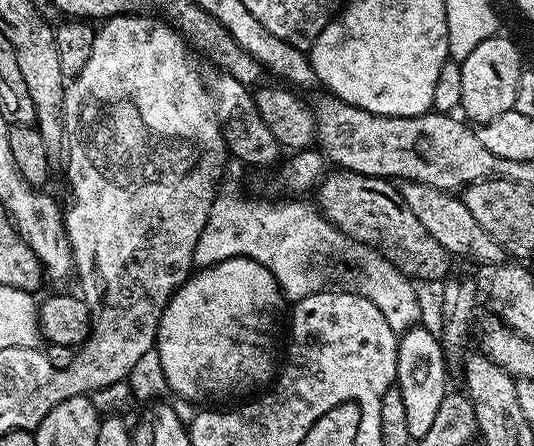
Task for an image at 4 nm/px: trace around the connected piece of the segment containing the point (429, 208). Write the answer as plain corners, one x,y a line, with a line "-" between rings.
412,180
405,181
400,191
402,202
408,206
408,210
420,218
420,224
444,246
446,252
471,256
478,264
497,266
503,263
502,247
495,242
492,234
488,234
488,230
484,230
484,226
480,226
480,222
476,222
476,218
472,218
472,210
468,210
468,206
453,191
442,191

